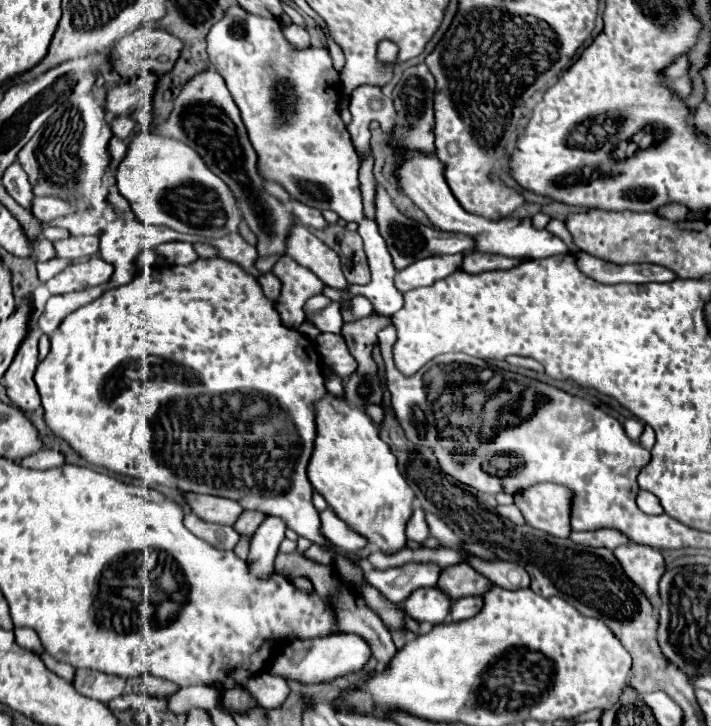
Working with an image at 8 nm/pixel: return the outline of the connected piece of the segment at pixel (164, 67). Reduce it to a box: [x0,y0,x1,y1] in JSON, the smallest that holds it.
[112,26,184,78]

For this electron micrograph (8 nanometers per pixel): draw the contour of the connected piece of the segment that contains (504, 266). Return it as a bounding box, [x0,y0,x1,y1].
[462,252,522,274]

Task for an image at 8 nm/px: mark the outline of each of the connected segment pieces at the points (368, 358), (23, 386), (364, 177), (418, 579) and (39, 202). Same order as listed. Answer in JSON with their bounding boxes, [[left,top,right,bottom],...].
[[342,314,390,372],[2,310,42,414],[360,152,374,218],[364,562,442,604],[32,196,74,222]]

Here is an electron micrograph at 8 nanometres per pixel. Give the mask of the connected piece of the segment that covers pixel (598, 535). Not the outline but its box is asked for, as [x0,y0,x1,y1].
[570,528,630,548]

